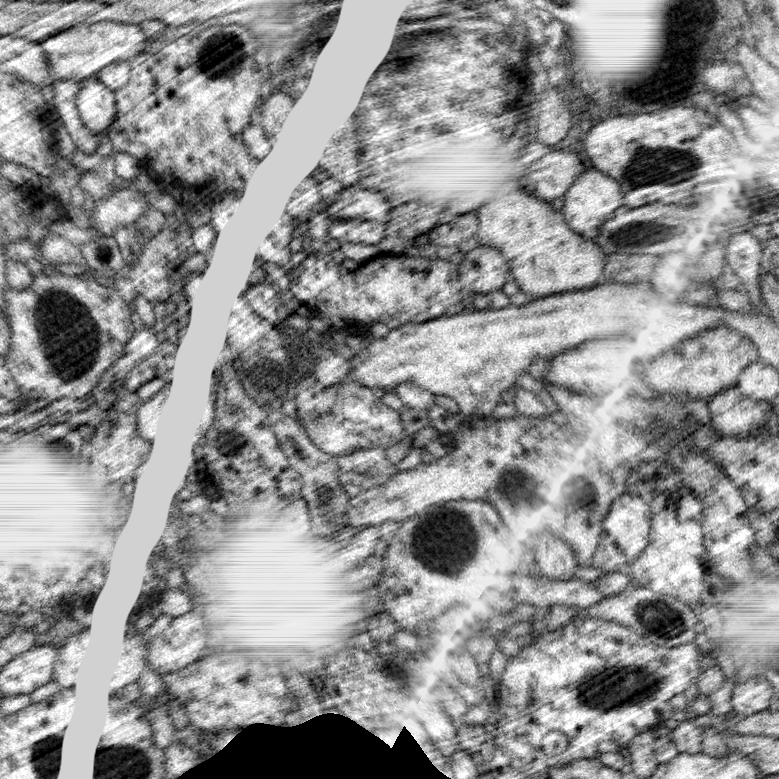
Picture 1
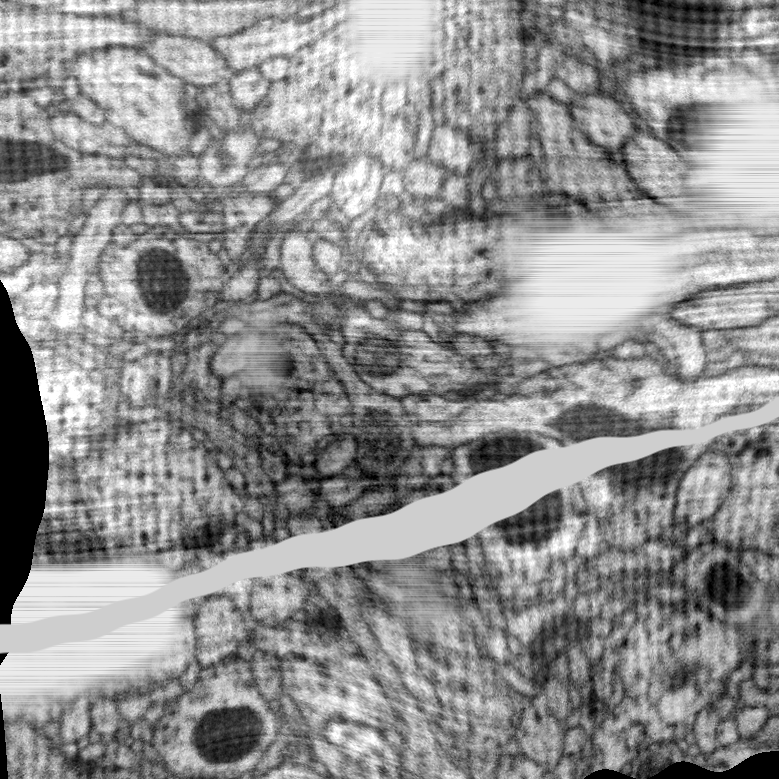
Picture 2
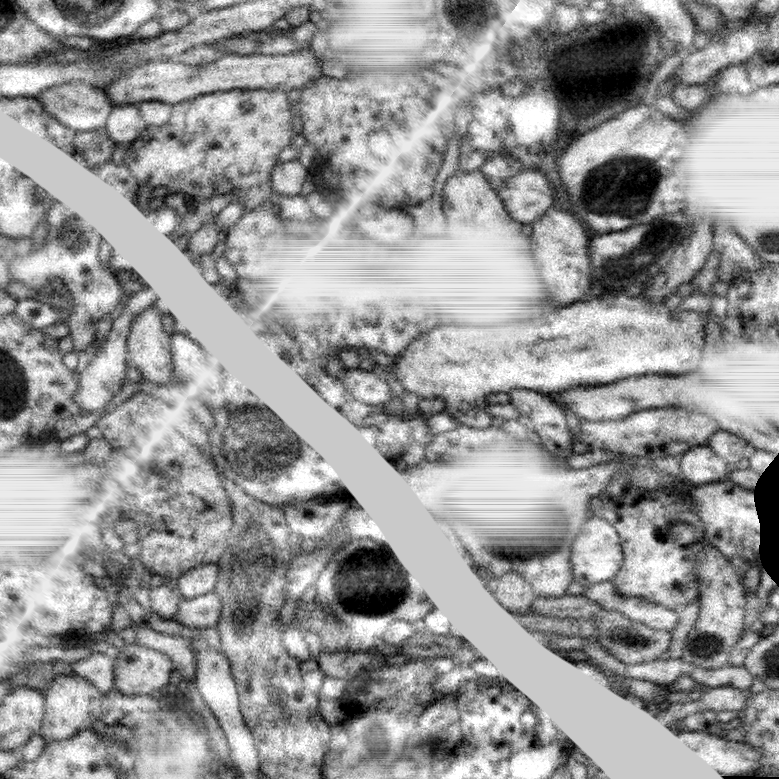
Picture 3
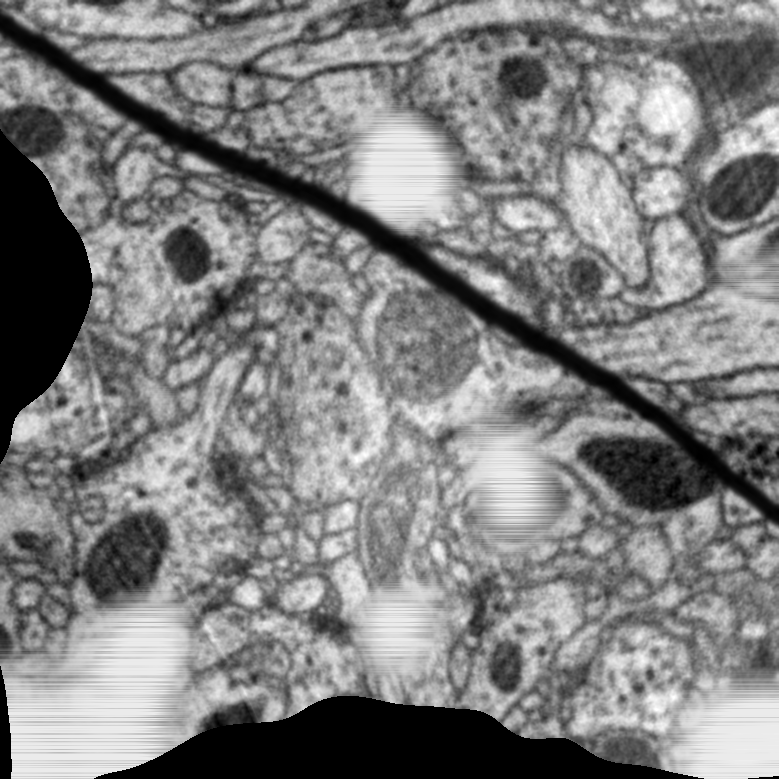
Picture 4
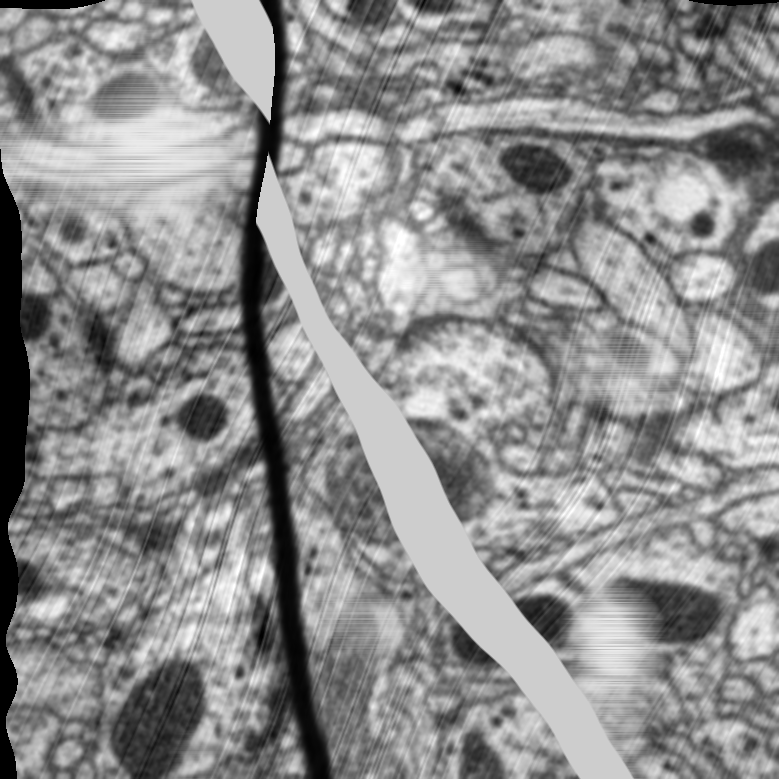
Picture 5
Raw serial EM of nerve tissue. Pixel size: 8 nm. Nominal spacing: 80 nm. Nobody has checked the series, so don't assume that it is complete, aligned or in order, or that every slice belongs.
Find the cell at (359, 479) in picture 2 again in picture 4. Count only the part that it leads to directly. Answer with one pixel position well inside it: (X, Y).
(331, 548)

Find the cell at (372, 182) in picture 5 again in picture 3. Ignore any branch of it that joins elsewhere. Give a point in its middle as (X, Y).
(222, 143)

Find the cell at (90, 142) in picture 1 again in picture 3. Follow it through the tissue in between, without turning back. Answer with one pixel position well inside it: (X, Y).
(96, 145)

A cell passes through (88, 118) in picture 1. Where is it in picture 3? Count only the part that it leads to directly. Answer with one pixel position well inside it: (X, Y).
(125, 124)

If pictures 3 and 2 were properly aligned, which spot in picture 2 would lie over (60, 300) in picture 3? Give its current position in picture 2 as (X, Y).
(214, 211)

